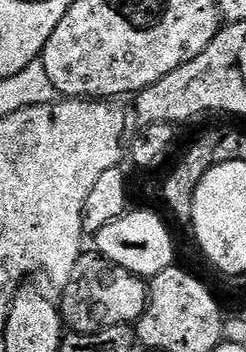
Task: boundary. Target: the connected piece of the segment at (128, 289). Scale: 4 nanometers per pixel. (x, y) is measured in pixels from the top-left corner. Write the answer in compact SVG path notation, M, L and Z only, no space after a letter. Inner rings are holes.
M85 253L81 255L78 265L74 265L74 274L62 289L64 300L59 300L58 306L64 326L77 335L97 335L102 329L110 329L114 325L135 325L148 304L148 288L149 284L141 276L122 269L122 265L114 265L114 261L105 255Z

